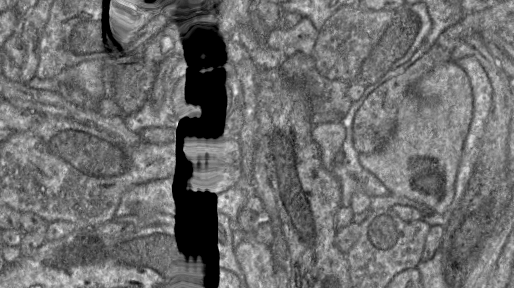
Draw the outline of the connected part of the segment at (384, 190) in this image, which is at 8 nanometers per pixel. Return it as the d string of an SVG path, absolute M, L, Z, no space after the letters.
M408 62L401 68L391 71L376 83L371 84L361 98L352 102L347 114L341 120L346 128L346 137L341 148L344 151L344 159L340 163L335 163L330 171L340 182L341 205L343 206L350 206L352 195L355 192L364 192L371 198L393 194L374 174L360 164L359 152L353 144L353 121L357 110L370 93L387 80L403 74L411 65L412 63Z

